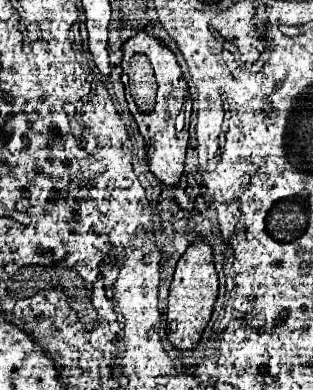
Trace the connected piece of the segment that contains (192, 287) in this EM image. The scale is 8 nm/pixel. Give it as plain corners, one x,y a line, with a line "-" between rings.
195,241
189,245
185,255
179,259
167,305
167,339
175,349
189,351
195,349
209,319
213,313
213,305
217,301
217,273
213,267
211,247
203,241

